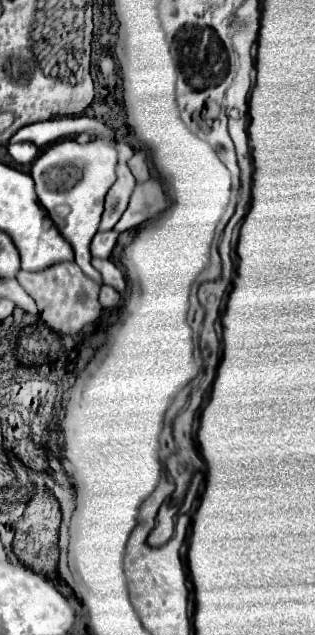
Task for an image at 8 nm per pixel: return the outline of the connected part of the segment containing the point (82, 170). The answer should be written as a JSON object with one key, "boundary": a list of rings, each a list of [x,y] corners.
{"boundary":[[[62,140],[52,144],[44,150],[30,168],[30,176],[34,180],[34,190],[40,204],[46,208],[48,216],[60,230],[60,234],[70,242],[74,248],[76,264],[82,272],[100,282],[100,274],[90,264],[90,242],[98,230],[100,216],[104,210],[104,196],[108,188],[114,184],[114,170],[116,170],[118,152],[108,140],[92,140],[88,144],[76,144],[72,140]]]}

